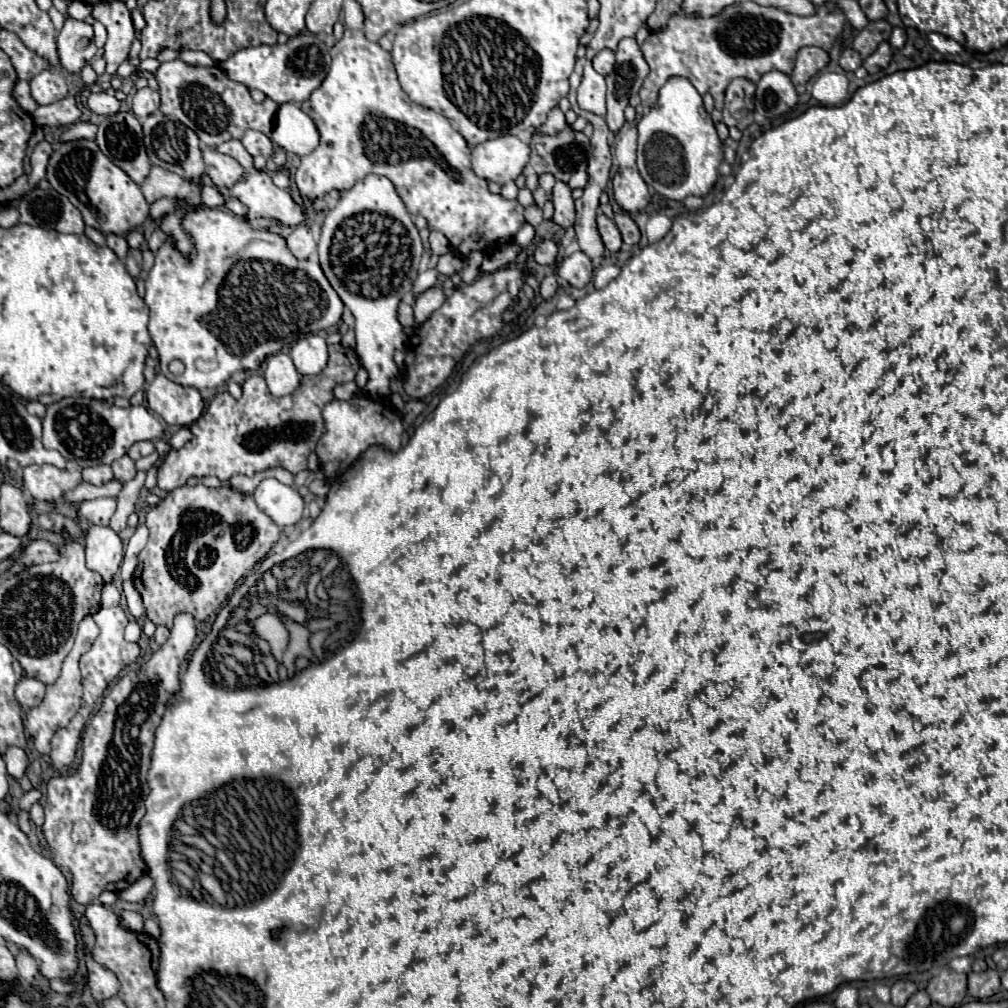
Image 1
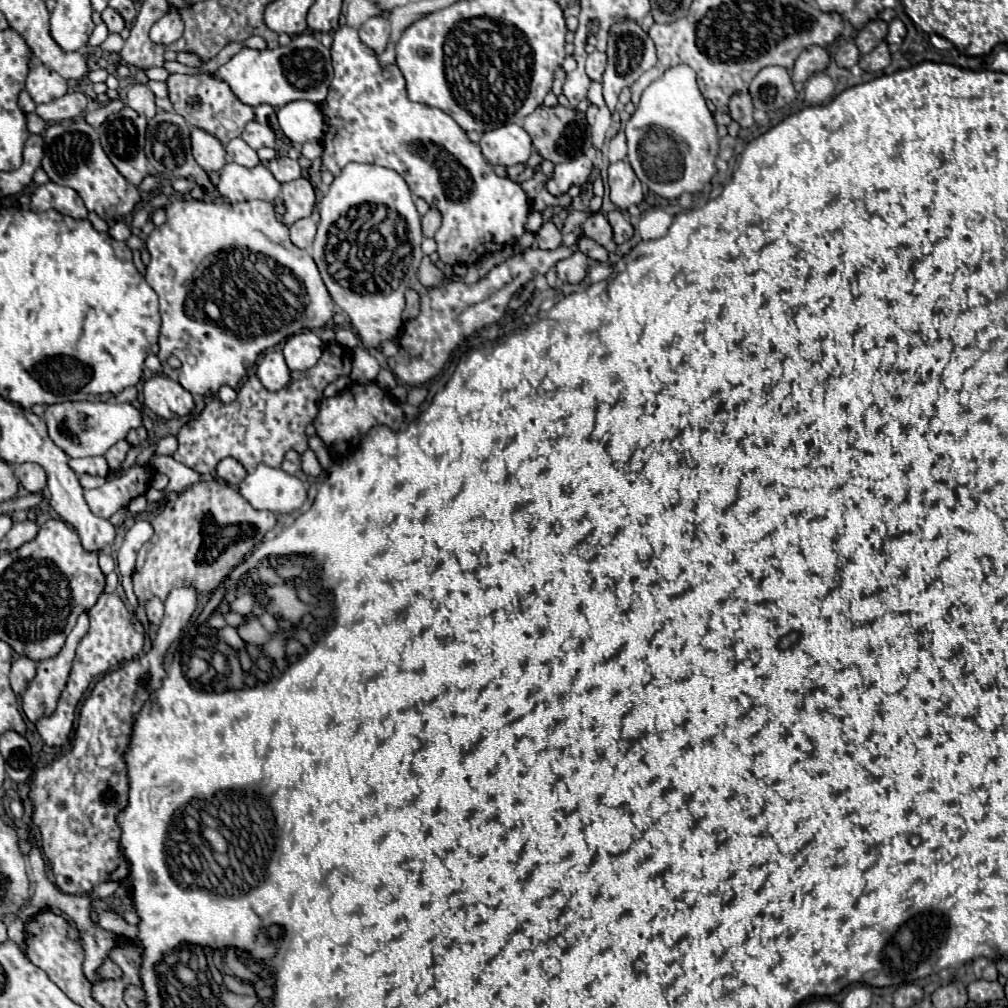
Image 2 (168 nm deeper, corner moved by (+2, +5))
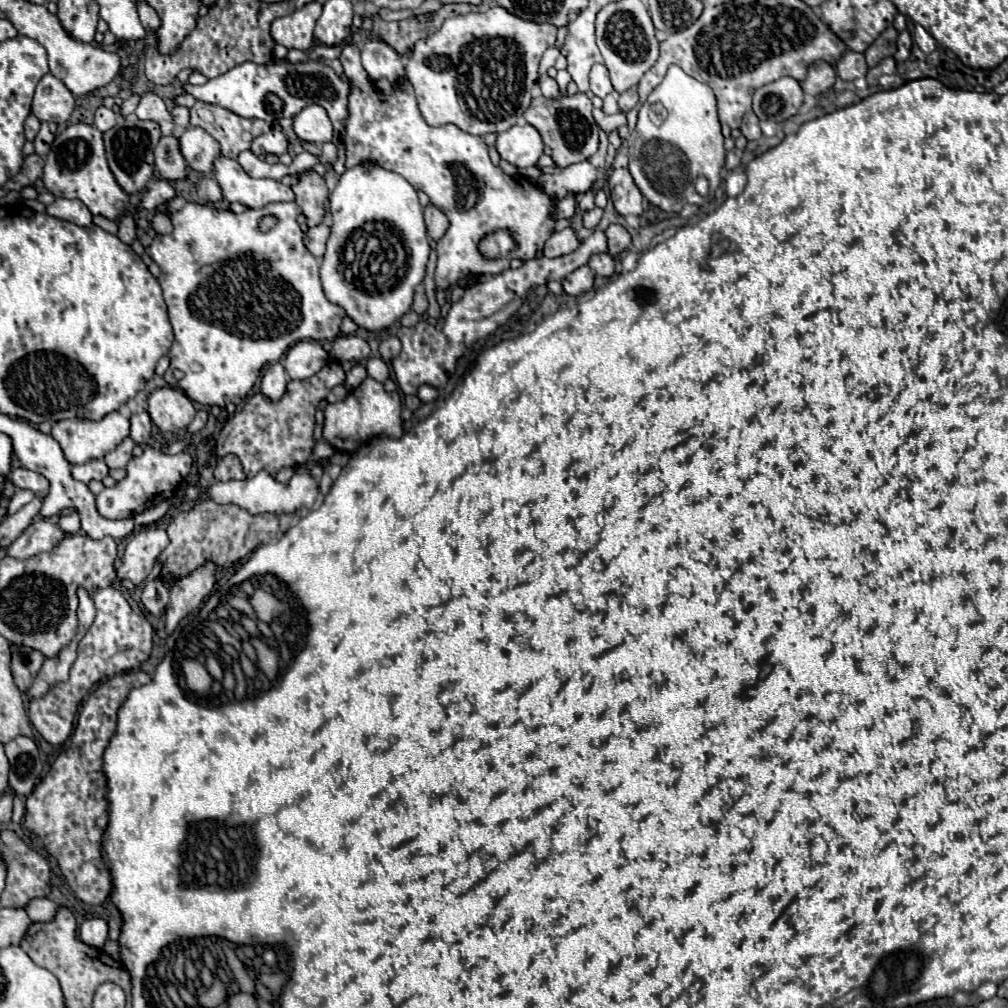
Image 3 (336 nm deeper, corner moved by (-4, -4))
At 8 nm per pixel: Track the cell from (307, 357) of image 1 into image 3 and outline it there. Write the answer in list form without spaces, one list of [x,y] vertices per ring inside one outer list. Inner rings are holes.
[[[297,342],[285,356],[285,370],[289,374],[291,380],[305,380],[313,374],[317,374],[325,362],[327,362],[329,354],[323,350],[321,344],[317,342]]]

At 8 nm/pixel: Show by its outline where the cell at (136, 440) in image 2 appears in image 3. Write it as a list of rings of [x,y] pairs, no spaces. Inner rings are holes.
[[[141,412],[141,414],[133,414],[131,416],[131,438],[139,444],[139,446],[145,446],[151,438],[151,418],[147,412]]]

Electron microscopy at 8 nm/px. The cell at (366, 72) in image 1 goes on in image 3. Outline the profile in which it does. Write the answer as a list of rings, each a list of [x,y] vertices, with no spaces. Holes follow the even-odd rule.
[[[347,42],[343,46],[339,60],[343,64],[343,78],[351,84],[349,104],[347,104],[349,118],[345,124],[345,158],[347,158],[345,168],[353,168],[363,162],[375,162],[385,170],[401,174],[415,190],[423,190],[431,198],[433,206],[437,206],[439,210],[445,212],[445,216],[449,218],[449,228],[447,228],[445,236],[437,242],[435,282],[439,288],[447,288],[465,276],[499,274],[509,268],[511,256],[529,260],[529,258],[535,258],[535,254],[543,250],[543,244],[549,238],[555,220],[553,220],[553,202],[549,200],[549,196],[543,190],[539,190],[537,184],[533,184],[527,178],[519,178],[519,180],[511,178],[511,176],[503,174],[501,168],[495,168],[489,158],[489,150],[487,150],[487,144],[483,142],[483,138],[471,136],[471,134],[459,130],[455,124],[445,124],[439,128],[429,126],[417,108],[413,86],[407,80],[399,82],[395,86],[393,94],[385,96],[369,80],[369,74],[365,72],[365,68],[361,64],[361,52],[359,52],[357,44]],[[497,230],[513,232],[513,240],[517,240],[517,248],[503,258],[485,260],[485,256],[481,256],[481,250],[477,248],[477,244],[485,236],[489,236],[489,232],[497,232]]]

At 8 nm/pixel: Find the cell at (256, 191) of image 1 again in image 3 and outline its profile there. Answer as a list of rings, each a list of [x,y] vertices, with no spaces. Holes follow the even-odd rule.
[[[225,156],[215,160],[215,178],[229,202],[239,202],[249,208],[295,200],[291,186],[271,178],[251,178],[237,160],[229,160]]]

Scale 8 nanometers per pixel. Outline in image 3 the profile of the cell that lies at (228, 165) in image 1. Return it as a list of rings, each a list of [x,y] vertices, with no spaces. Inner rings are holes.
[[[191,126],[187,128],[187,132],[181,134],[179,142],[181,142],[181,152],[191,170],[197,170],[203,174],[213,172],[213,160],[221,156],[219,144],[217,140],[213,140],[213,136],[209,136],[203,128]]]

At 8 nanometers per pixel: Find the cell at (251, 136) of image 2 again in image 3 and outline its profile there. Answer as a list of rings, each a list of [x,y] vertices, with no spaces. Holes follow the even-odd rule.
[[[279,128],[269,130],[269,132],[265,132],[253,140],[251,152],[255,156],[269,156],[269,154],[281,156],[287,152],[287,138],[283,136],[283,132]]]

